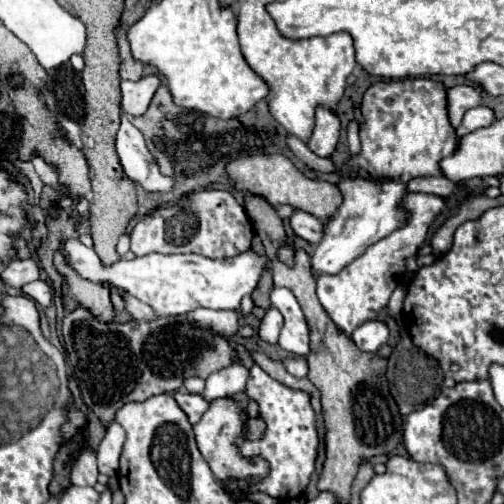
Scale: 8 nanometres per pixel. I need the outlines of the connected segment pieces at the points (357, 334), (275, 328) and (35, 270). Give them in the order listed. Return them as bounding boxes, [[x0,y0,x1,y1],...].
[[351,320,389,352],[257,308,283,344],[1,258,41,288]]

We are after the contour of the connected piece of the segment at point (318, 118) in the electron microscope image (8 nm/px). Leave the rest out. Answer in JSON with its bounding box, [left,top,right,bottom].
[307,106,339,156]

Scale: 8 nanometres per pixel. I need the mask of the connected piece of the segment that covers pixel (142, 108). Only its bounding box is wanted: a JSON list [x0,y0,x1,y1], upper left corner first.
[121,74,161,116]

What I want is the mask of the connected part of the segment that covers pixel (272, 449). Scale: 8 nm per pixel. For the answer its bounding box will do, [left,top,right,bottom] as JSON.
[241,366,317,500]

